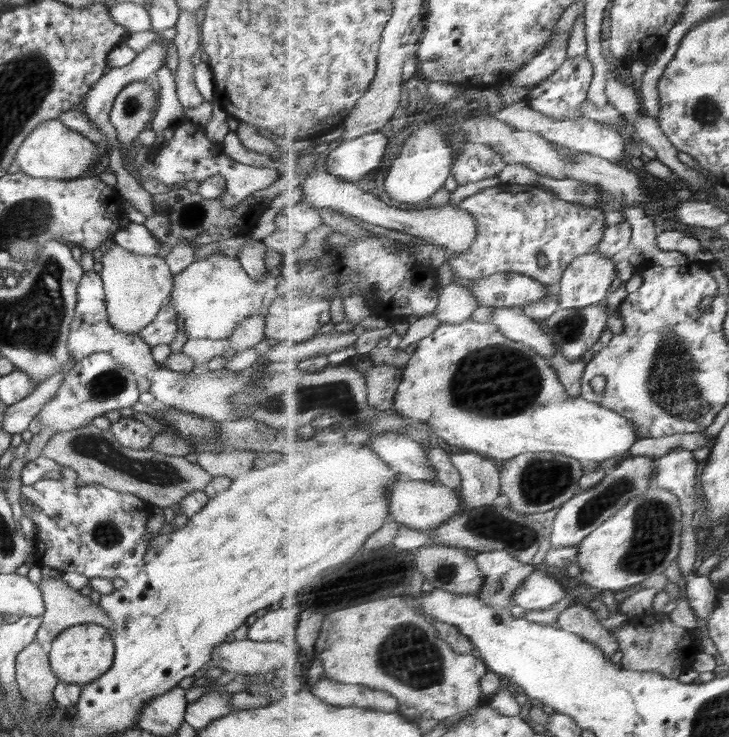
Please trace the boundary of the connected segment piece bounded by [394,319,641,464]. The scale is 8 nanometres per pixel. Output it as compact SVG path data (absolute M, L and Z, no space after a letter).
M474 319L460 324L442 323L442 326L432 336L428 336L428 338L418 343L417 350L411 356L408 366L406 366L402 384L397 392L394 410L414 421L430 422L433 432L436 432L446 445L452 444L467 448L492 459L497 458L504 461L528 452L561 452L585 463L598 461L601 464L609 458L614 459L616 456L624 456L626 452L631 452L634 444L641 438L635 422L626 419L621 413L614 411L612 408L606 408L605 405L598 402L590 402L582 396L571 397L550 359L540 354L535 348L532 348L529 344L508 338L493 322L478 322Z

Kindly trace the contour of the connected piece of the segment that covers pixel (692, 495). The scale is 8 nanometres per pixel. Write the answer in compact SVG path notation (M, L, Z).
M686 449L673 450L664 457L657 457L658 467L654 484L673 490L681 500L685 518L685 528L692 526L696 514L696 484L698 484L698 466L694 452Z

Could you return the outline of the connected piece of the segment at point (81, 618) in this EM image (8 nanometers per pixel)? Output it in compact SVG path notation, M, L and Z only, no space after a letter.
M42 578L40 588L46 612L42 616L42 623L40 623L38 631L36 631L34 642L38 642L47 653L51 651L52 642L58 637L58 634L61 634L70 626L76 626L76 624L99 624L99 626L112 632L112 622L106 616L106 612L102 610L101 605L94 604L90 597L84 596L79 591L70 588L70 585L66 584L62 579Z

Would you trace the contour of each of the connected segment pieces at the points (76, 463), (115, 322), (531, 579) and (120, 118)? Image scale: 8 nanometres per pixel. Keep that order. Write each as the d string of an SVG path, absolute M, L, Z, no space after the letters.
M87 425L53 434L42 449L42 456L77 472L80 485L100 483L118 492L145 500L150 506L163 508L178 504L190 492L203 490L212 480L200 465L181 456L168 456L153 450L134 450L122 446L109 430Z
M116 243L106 250L100 262L104 266L99 274L105 290L108 320L119 331L136 335L154 320L163 302L170 298L173 275L164 259L138 256Z
M534 571L514 593L514 606L522 606L526 612L545 611L570 597L564 586L550 576L548 571Z
M136 81L127 84L115 98L109 120L117 133L121 149L128 150L140 132L147 129L156 108L157 90L153 82Z

